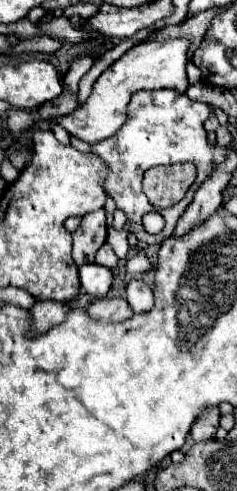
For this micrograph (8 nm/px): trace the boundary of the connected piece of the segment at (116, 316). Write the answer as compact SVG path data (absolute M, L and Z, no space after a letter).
M100 298L100 300L94 300L88 306L88 312L94 318L110 320L110 322L122 322L124 318L132 318L132 314L134 314L128 300L124 300L124 298Z

